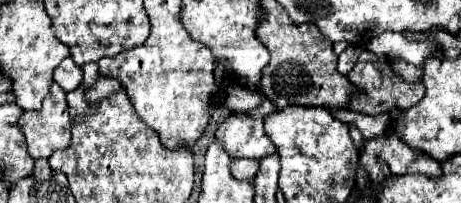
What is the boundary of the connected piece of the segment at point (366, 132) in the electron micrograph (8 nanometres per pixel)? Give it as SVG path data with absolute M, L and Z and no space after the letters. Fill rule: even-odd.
M339 108L333 112L333 116L345 124L355 124L359 128L359 132L363 134L363 138L373 138L383 134L389 128L389 116L381 114L381 116L365 116L365 114L351 114L347 108Z

